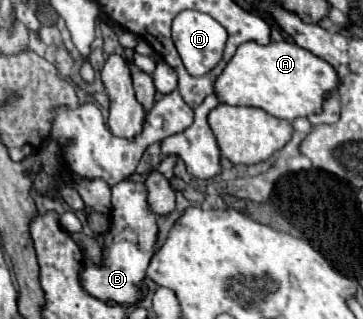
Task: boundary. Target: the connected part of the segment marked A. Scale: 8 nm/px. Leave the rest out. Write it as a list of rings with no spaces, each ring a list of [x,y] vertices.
[[[245,42],[217,78],[215,92],[225,104],[255,106],[275,118],[295,120],[299,116],[319,114],[327,96],[335,94],[339,84],[339,74],[329,62],[297,44],[269,42],[261,46],[257,42]]]

